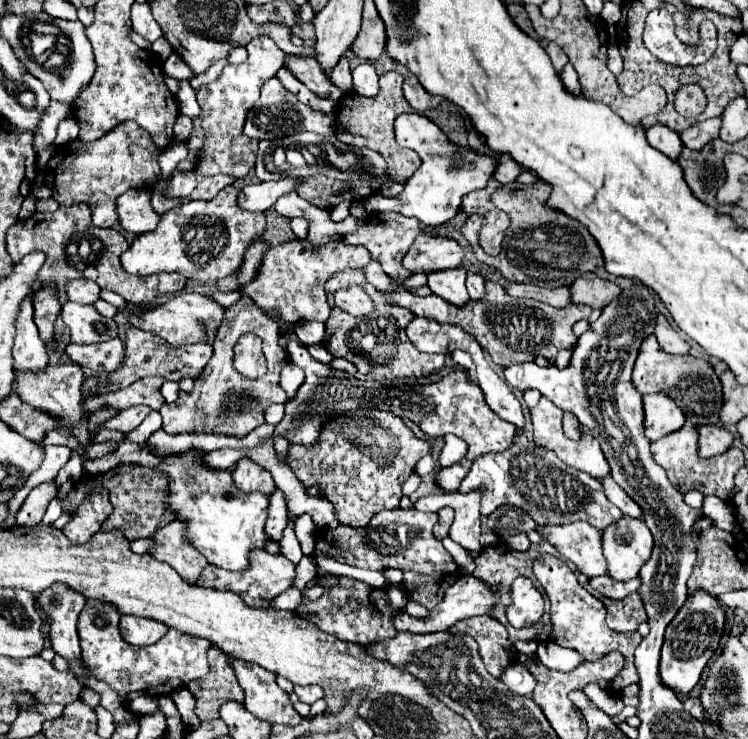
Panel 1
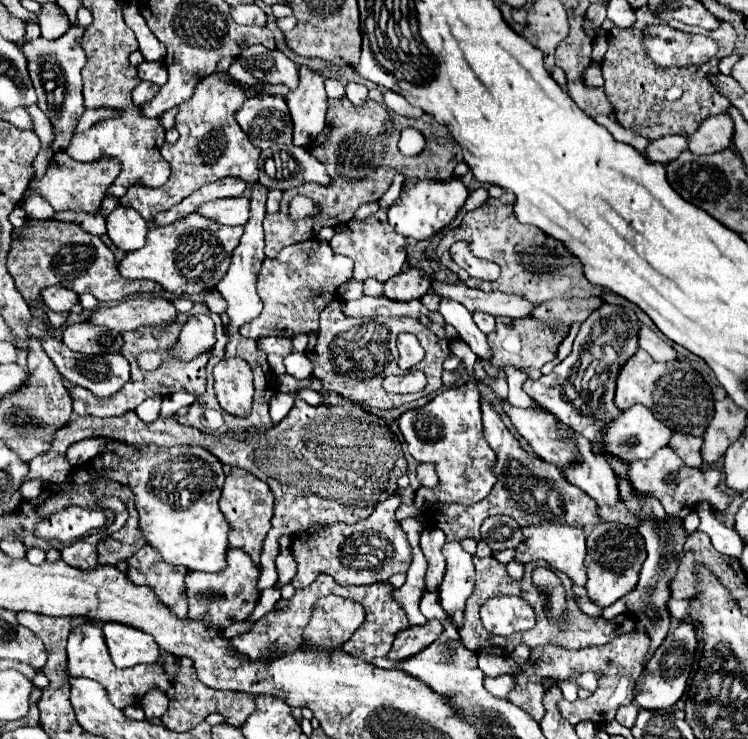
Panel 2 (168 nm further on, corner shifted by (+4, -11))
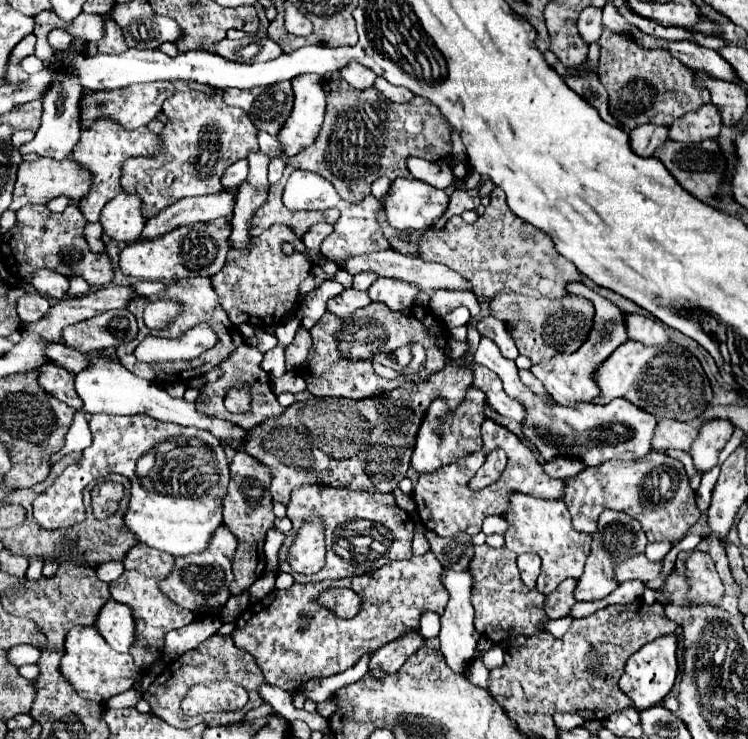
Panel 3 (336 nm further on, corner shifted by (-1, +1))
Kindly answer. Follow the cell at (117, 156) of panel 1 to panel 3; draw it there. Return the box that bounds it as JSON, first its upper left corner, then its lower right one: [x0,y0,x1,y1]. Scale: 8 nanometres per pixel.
[9,158,91,212]

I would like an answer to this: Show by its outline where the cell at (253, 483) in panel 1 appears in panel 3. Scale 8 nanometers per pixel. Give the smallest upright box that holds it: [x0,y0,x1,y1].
[223,450,275,596]

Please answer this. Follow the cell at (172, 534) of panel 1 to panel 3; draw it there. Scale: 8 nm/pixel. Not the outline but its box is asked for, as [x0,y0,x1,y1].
[109,544,195,652]

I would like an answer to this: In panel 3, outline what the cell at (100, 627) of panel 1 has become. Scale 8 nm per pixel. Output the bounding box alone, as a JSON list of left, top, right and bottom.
[59,626,141,702]

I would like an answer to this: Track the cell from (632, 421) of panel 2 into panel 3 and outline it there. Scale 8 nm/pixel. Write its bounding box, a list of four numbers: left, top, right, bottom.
[475,338,655,466]

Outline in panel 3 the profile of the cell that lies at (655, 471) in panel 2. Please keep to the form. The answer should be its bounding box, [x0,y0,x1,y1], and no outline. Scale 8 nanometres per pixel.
[563,450,701,544]

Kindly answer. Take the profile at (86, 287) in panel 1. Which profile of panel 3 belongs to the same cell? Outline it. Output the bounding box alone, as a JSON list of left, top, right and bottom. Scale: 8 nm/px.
[31,268,69,298]

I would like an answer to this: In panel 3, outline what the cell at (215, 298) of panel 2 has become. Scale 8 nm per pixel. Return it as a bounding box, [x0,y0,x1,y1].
[211,224,311,328]

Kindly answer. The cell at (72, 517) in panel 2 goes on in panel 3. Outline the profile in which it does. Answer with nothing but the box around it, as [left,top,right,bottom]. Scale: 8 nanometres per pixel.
[33,414,229,556]

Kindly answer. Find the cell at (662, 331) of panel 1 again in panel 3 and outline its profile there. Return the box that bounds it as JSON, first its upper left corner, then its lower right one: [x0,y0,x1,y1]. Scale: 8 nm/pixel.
[625,314,669,346]

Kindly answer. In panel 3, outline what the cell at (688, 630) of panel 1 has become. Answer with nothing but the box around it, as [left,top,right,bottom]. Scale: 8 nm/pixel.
[619,636,677,712]

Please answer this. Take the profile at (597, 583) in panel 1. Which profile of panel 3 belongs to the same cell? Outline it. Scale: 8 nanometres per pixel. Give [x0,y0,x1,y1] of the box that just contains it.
[543,578,575,620]

